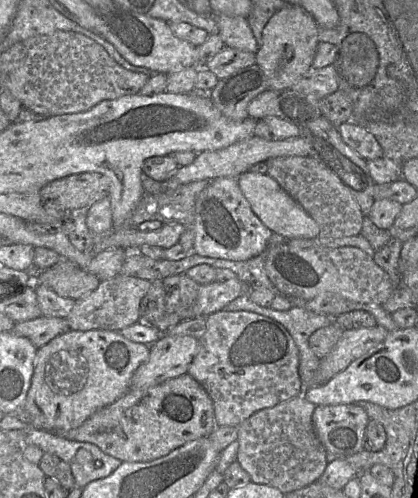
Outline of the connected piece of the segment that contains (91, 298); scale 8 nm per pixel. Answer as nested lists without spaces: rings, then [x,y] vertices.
[[[117,275],[101,281],[99,286],[88,295],[76,300],[69,315],[65,318],[70,330],[111,330],[120,331],[137,323],[140,319],[140,304],[151,287],[145,279]]]

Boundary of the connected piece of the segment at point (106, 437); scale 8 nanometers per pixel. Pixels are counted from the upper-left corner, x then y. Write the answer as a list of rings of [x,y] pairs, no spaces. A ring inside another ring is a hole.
[[[188,373],[161,384],[130,389],[77,428],[54,432],[68,440],[88,442],[121,462],[149,462],[185,443],[208,437],[217,427],[214,406],[205,389]]]

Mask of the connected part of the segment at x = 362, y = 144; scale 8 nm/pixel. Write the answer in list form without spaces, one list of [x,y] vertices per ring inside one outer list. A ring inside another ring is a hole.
[[[344,122],[338,128],[343,141],[364,160],[383,157],[383,150],[375,137],[354,122]]]

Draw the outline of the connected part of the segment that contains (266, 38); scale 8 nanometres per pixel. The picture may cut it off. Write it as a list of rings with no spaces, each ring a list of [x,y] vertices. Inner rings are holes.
[[[287,4],[268,21],[256,51],[256,62],[263,71],[268,90],[290,89],[311,67],[318,44],[318,25],[299,5]]]

